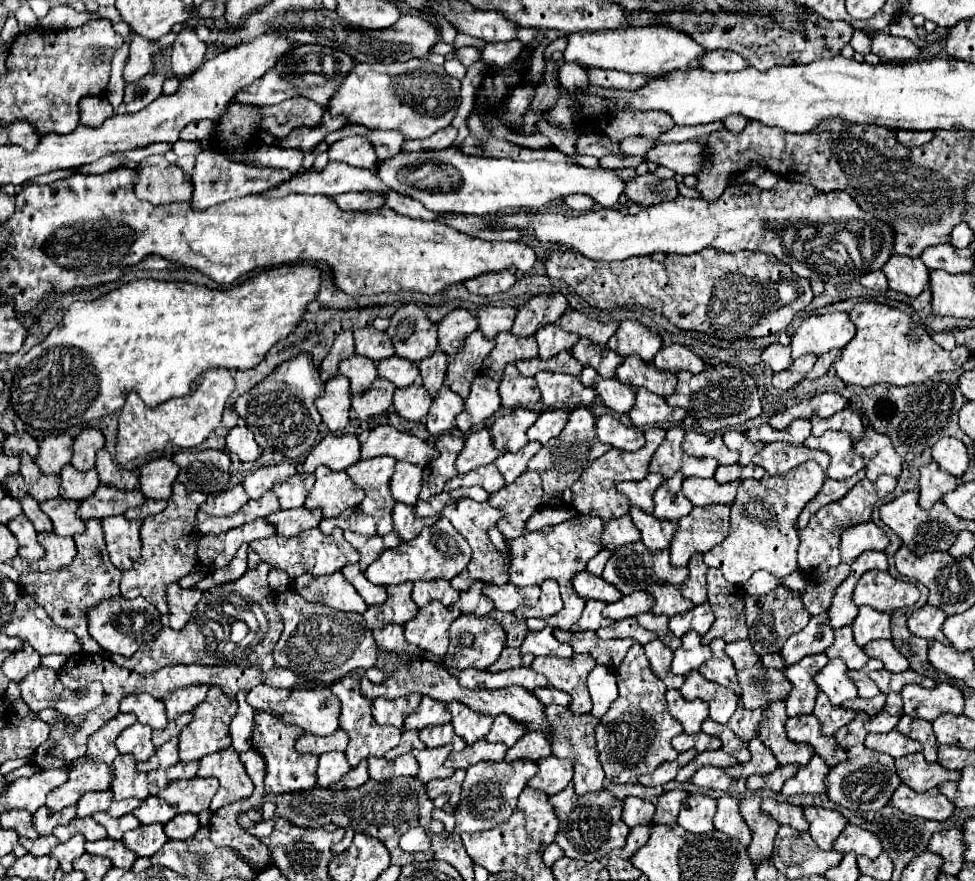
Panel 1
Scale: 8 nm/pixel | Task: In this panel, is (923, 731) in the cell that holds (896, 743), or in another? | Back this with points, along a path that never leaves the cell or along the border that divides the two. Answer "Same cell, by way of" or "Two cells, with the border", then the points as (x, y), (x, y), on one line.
Two cells, with the border (895, 729), (897, 732), (920, 742), (922, 752)

